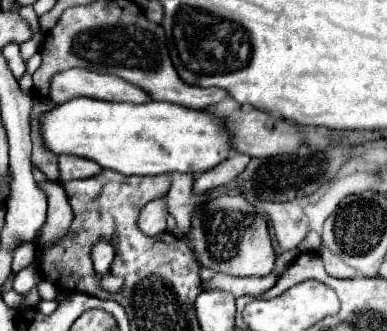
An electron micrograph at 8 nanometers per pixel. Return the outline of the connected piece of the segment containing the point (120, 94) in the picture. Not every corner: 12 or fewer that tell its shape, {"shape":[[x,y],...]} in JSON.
{"shape":[[84,69],[50,79],[48,99],[72,97],[146,103],[136,85]]}

